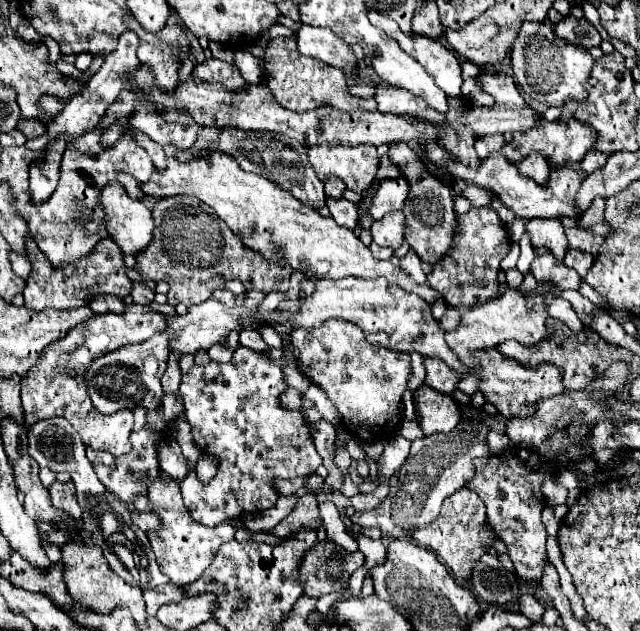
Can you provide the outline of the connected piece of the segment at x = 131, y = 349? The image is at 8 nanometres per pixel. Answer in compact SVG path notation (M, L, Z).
M155 334L153 338L127 344L121 350L113 350L95 358L87 370L87 388L93 406L101 414L113 414L125 408L157 408L163 396L161 376L167 368L169 358L169 338L167 334Z

